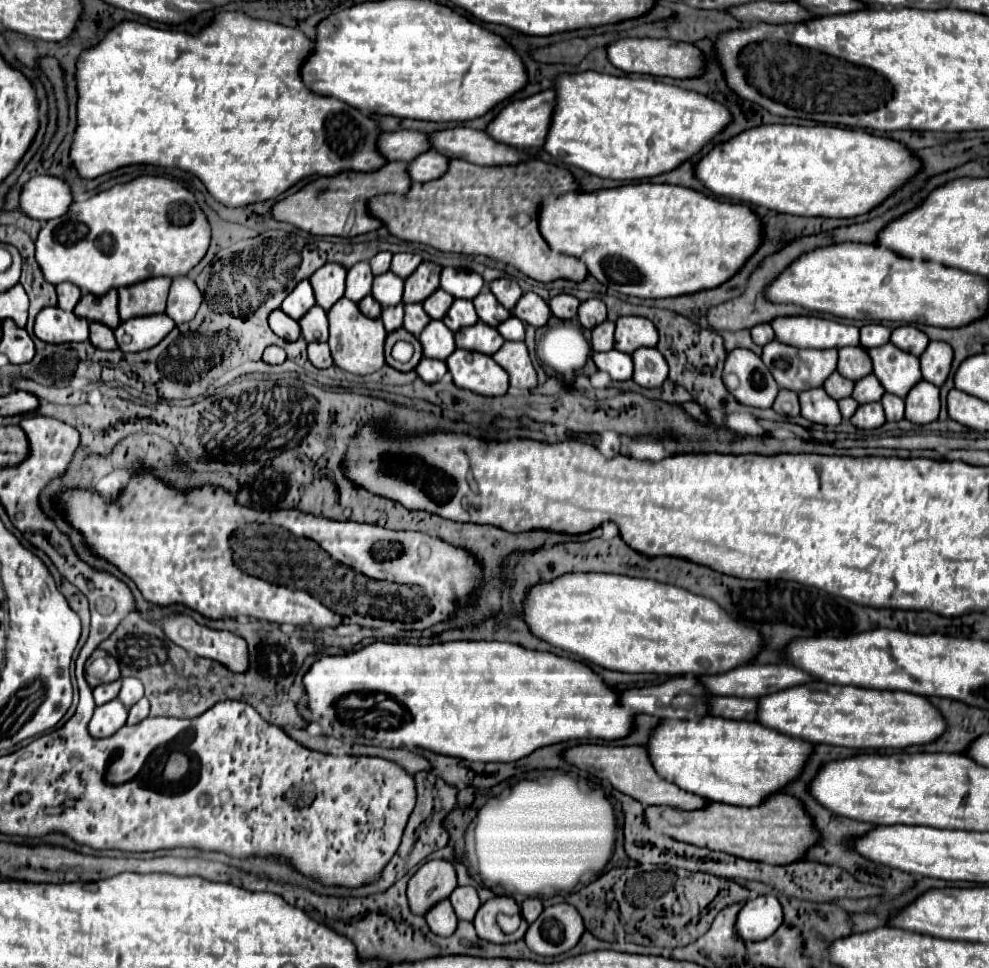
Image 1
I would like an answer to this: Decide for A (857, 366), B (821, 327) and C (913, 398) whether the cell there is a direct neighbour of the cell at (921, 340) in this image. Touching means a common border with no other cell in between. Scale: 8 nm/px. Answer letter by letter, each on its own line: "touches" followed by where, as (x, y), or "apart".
A: apart
B: apart
C: apart

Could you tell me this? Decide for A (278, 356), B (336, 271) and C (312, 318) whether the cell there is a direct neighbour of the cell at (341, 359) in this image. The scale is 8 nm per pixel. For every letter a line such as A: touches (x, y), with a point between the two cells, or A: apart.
A: apart
B: touches (335, 302)
C: touches (328, 326)

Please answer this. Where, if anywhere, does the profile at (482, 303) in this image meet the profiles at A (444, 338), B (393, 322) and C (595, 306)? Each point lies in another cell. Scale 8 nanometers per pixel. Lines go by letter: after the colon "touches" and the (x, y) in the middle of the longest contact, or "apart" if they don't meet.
A: apart
B: apart
C: apart

